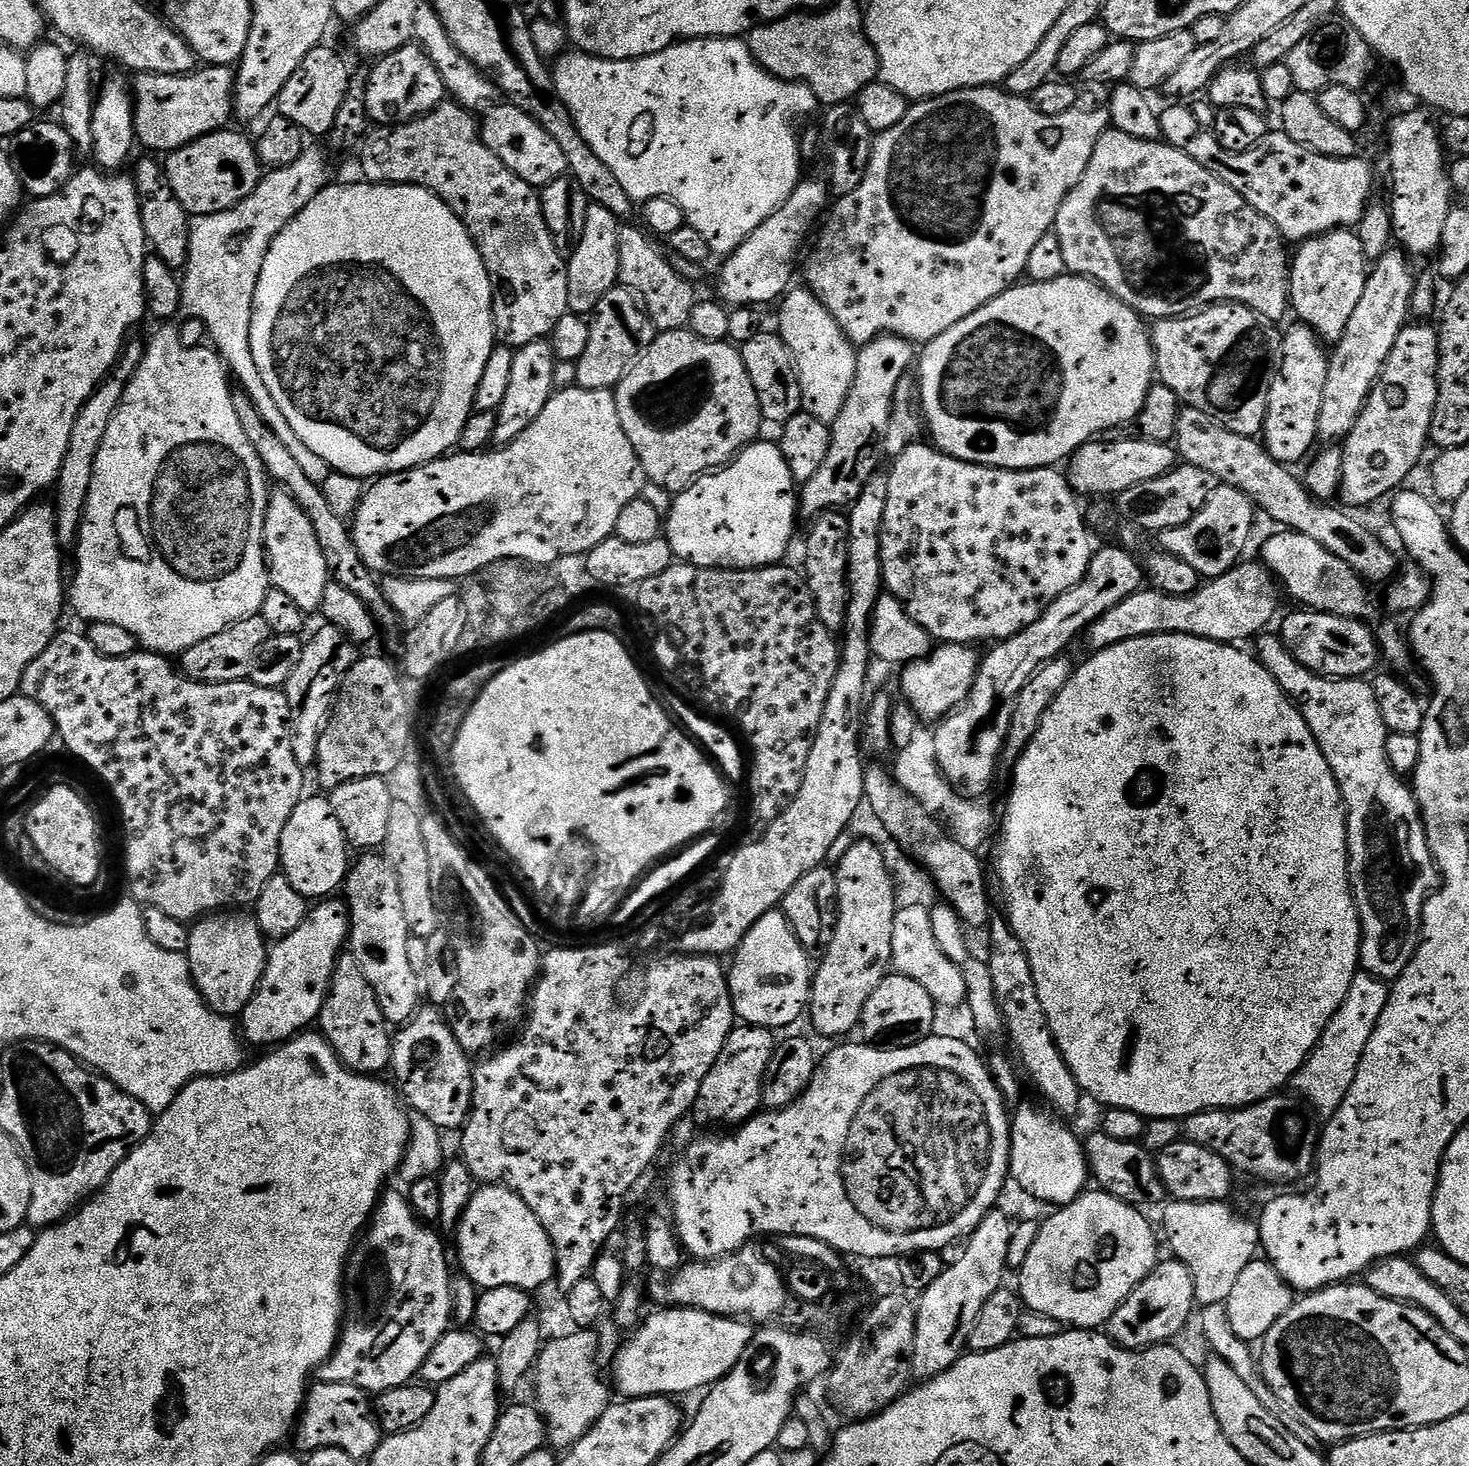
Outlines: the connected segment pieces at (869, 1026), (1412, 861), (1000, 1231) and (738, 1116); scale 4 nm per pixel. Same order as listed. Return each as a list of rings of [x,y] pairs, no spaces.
[[[889,974],[870,994],[866,1006],[862,1010],[862,1018],[858,1025],[858,1032],[867,1043],[877,1046],[903,1046],[917,1044],[926,1037],[933,1035],[936,1024],[938,1007],[930,994],[912,978],[897,974]]]
[[[1268,635],[1255,641],[1259,662],[1300,709],[1338,782],[1348,813],[1348,877],[1360,915],[1360,968],[1385,982],[1395,982],[1418,950],[1424,927],[1424,903],[1438,884],[1438,865],[1428,845],[1428,829],[1424,827],[1416,793],[1404,785],[1405,777],[1399,776],[1390,766],[1390,758],[1386,758],[1389,731],[1386,722],[1382,722],[1382,710],[1378,710],[1378,698],[1374,698],[1371,683],[1364,678],[1337,680],[1317,676],[1290,654],[1279,635]]]
[[[993,1210],[985,1216],[984,1221],[967,1237],[964,1253],[945,1267],[942,1278],[938,1278],[930,1290],[919,1293],[912,1363],[917,1381],[933,1380],[959,1362],[968,1348],[970,1334],[974,1334],[974,1322],[978,1322],[982,1306],[990,1302],[990,1294],[1005,1287],[1004,1275],[1010,1271],[1008,1255],[1014,1224],[1008,1221],[1006,1213],[1000,1211]]]
[[[744,1024],[733,1028],[718,1063],[706,1074],[700,1087],[698,1113],[708,1124],[748,1123],[764,1108],[764,1078],[776,1053],[778,1036],[773,1029]]]

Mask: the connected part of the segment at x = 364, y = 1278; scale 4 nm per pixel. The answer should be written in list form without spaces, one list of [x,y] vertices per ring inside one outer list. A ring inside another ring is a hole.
[[[388,1190],[381,1195],[366,1231],[348,1258],[346,1319],[335,1352],[318,1370],[323,1383],[358,1386],[363,1392],[379,1394],[403,1388],[419,1377],[430,1352],[453,1327],[452,1316],[454,1320],[454,1275],[444,1244],[432,1228],[416,1215],[405,1193]]]

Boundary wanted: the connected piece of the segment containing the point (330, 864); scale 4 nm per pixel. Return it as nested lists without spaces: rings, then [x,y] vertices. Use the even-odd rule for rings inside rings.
[[[305,795],[303,800],[294,806],[290,822],[282,832],[282,850],[280,867],[282,875],[309,901],[316,902],[321,898],[331,897],[341,891],[350,871],[350,845],[338,817],[334,815],[334,806],[327,795]]]

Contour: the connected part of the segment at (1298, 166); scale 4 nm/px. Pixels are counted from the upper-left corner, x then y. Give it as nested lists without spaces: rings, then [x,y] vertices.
[[[1172,102],[1168,109],[1160,112],[1160,135],[1163,143],[1182,150],[1182,154],[1194,158],[1198,166],[1206,166],[1210,174],[1214,174],[1238,192],[1254,208],[1270,220],[1283,236],[1285,241],[1293,240],[1299,246],[1305,240],[1321,236],[1323,232],[1352,230],[1360,223],[1364,211],[1373,203],[1372,187],[1376,184],[1376,176],[1366,161],[1356,156],[1350,158],[1326,158],[1314,150],[1306,150],[1306,146],[1298,146],[1294,138],[1282,131],[1270,130],[1254,146],[1245,152],[1231,152],[1218,142],[1215,131],[1203,128],[1198,119],[1194,118],[1191,107],[1184,102]]]

